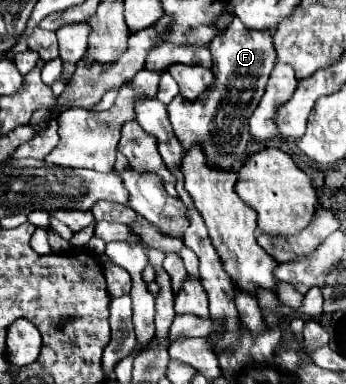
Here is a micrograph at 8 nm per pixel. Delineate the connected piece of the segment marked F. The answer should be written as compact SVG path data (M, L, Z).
M235 18L225 32L211 40L209 50L213 56L213 86L195 102L175 96L167 106L167 112L175 136L181 140L185 150L195 142L201 142L209 162L221 168L231 168L235 162L245 158L245 148L249 142L249 116L265 92L267 78L277 64L277 54L273 50L271 30L245 30L245 24L239 18Z

